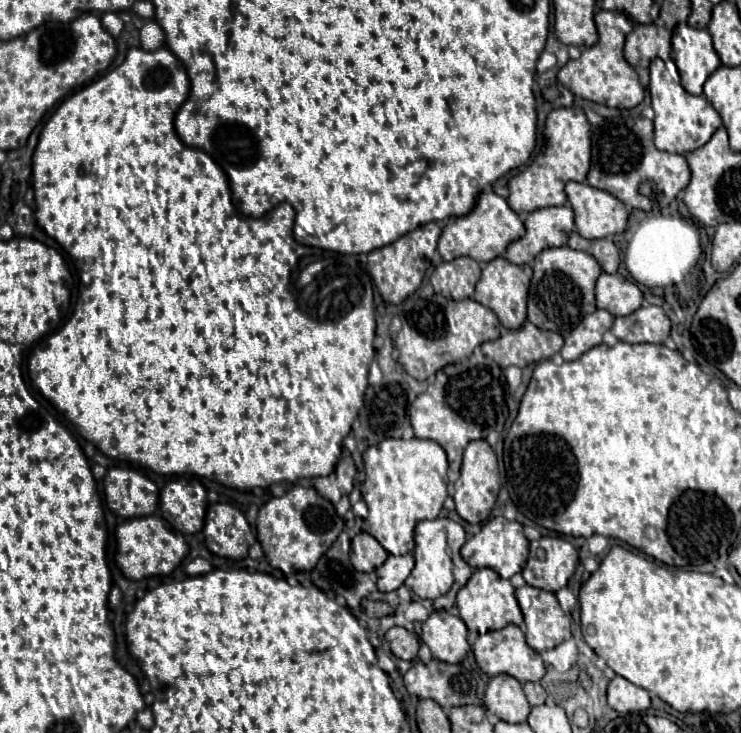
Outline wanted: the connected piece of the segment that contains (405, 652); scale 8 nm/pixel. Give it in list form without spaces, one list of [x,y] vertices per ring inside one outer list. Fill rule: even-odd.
[[[390,628],[386,632],[386,642],[396,658],[402,660],[416,660],[418,658],[418,648],[420,640],[414,632],[408,632],[406,628]]]

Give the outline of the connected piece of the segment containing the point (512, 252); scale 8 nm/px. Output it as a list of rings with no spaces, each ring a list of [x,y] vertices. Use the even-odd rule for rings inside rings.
[[[552,206],[530,212],[526,234],[508,246],[506,258],[512,264],[532,264],[544,248],[564,246],[574,230],[574,212],[570,206]]]

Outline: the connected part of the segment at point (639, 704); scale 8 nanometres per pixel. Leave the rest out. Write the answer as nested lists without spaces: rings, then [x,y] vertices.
[[[614,676],[608,684],[608,706],[620,714],[642,712],[650,708],[650,694],[626,678]]]

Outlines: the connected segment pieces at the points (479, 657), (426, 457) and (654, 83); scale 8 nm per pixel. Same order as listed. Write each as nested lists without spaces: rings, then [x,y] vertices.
[[[510,624],[502,630],[494,630],[494,632],[486,632],[480,634],[472,646],[474,656],[476,656],[476,664],[482,668],[484,674],[488,676],[498,676],[498,674],[510,674],[514,676],[518,682],[538,682],[542,680],[542,676],[546,674],[546,666],[540,658],[540,654],[536,650],[532,650],[526,640],[524,634],[520,632],[518,626]]]
[[[388,438],[370,446],[362,458],[366,480],[360,490],[368,504],[370,532],[390,554],[410,554],[414,550],[414,526],[420,520],[436,520],[448,496],[446,452],[434,440]]]
[[[654,58],[650,64],[650,86],[648,86],[652,108],[654,108],[654,144],[658,150],[686,154],[704,146],[712,134],[722,126],[720,114],[708,104],[704,96],[688,94],[682,84],[678,70],[672,64],[666,64],[660,58]]]

